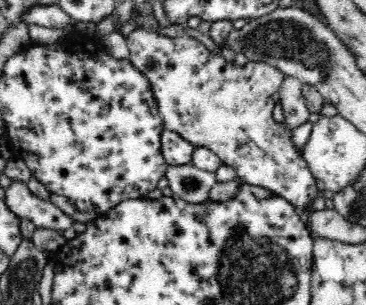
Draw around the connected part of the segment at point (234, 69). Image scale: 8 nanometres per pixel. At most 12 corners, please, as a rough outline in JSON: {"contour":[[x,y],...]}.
{"contour":[[135,27],[166,128],[297,212],[316,179],[272,118],[285,79]]}

